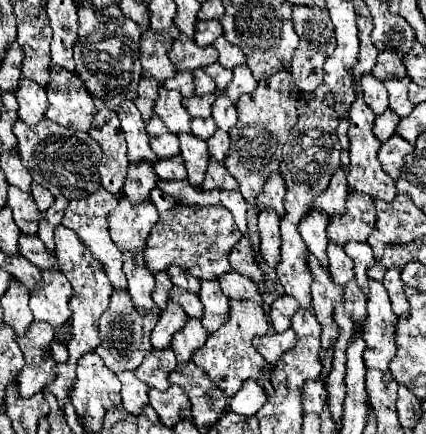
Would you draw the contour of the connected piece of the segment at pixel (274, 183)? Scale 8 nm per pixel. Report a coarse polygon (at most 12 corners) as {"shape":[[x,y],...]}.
{"shape":[[275,172],[267,178],[257,206],[277,210],[283,216],[285,184]]}

